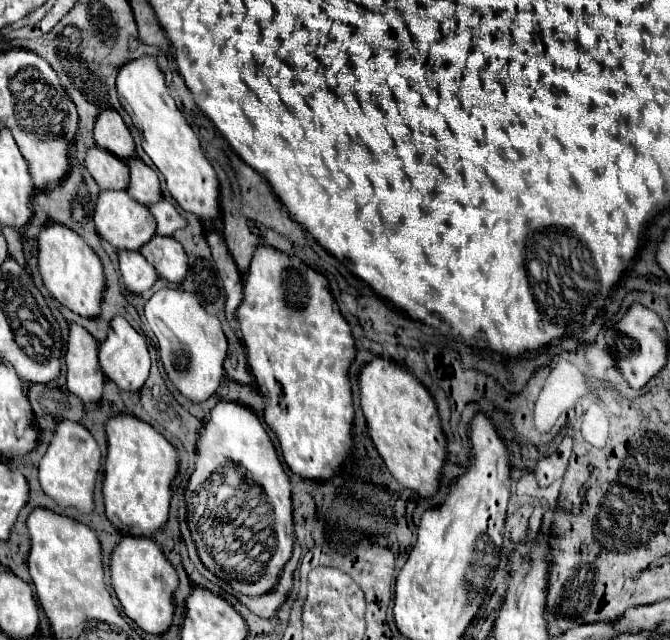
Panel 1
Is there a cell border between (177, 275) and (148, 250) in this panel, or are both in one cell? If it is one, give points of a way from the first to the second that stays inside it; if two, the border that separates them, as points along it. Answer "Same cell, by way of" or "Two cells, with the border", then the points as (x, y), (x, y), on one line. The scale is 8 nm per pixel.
Same cell, by way of (158, 264)

